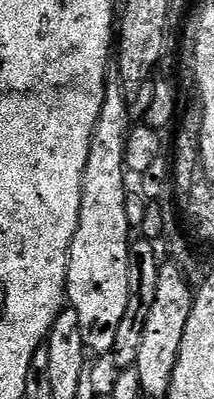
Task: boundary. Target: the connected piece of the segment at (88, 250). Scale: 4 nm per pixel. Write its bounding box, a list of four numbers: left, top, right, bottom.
[65,86,133,355]

